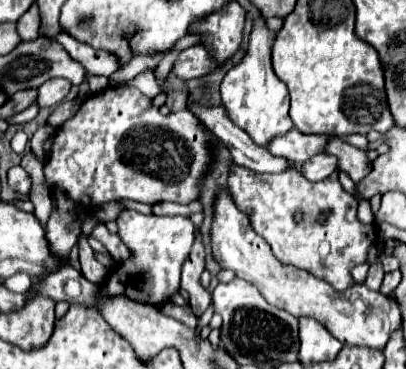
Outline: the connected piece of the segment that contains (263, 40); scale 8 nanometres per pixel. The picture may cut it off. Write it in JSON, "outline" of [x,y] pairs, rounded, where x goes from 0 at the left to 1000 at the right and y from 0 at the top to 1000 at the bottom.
{"outline":[[[648,51],[628,57],[623,84],[613,95],[608,149],[589,176],[559,192],[544,225],[544,268],[559,295],[559,312],[569,312],[569,328],[584,344],[594,344],[648,404],[663,404],[658,388],[667,388],[677,366],[702,366],[702,355],[722,350],[722,328],[712,317],[707,230],[692,225],[667,187],[672,106],[677,106],[677,89],[653,73],[653,57]]]}

